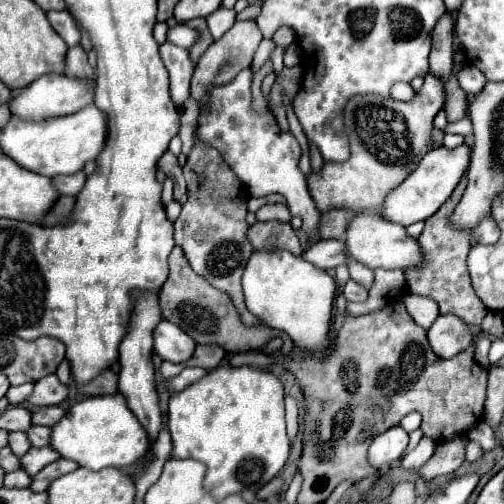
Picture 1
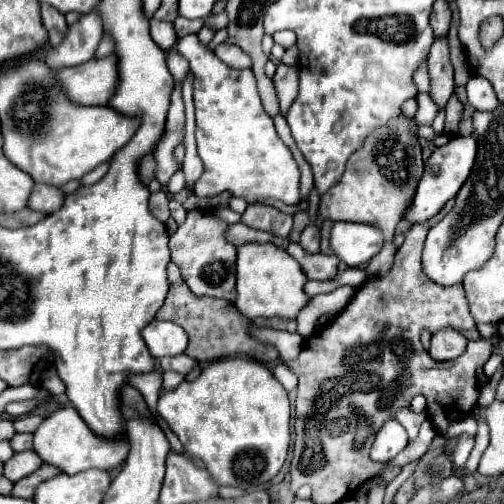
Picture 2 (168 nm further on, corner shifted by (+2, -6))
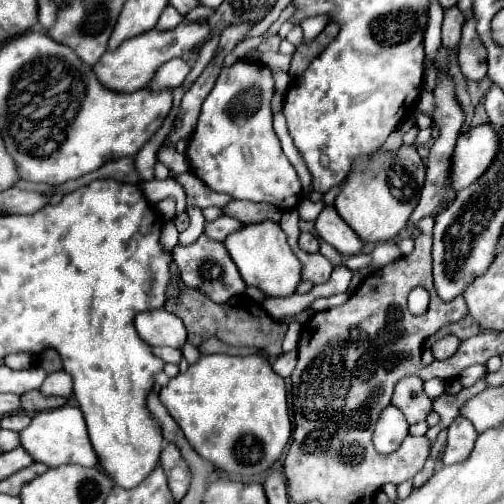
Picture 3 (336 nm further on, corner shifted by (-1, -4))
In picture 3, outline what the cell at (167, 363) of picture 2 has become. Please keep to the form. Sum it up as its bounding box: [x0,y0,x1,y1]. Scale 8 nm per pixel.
[151,347,181,363]

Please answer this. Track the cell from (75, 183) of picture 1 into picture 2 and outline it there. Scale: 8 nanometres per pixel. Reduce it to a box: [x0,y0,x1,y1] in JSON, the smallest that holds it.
[28,183,66,213]

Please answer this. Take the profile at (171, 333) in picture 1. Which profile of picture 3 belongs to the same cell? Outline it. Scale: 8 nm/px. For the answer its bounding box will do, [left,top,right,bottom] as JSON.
[135,309,187,349]

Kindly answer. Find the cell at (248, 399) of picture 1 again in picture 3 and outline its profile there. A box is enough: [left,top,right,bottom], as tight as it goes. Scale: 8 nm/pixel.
[161,355,291,477]

